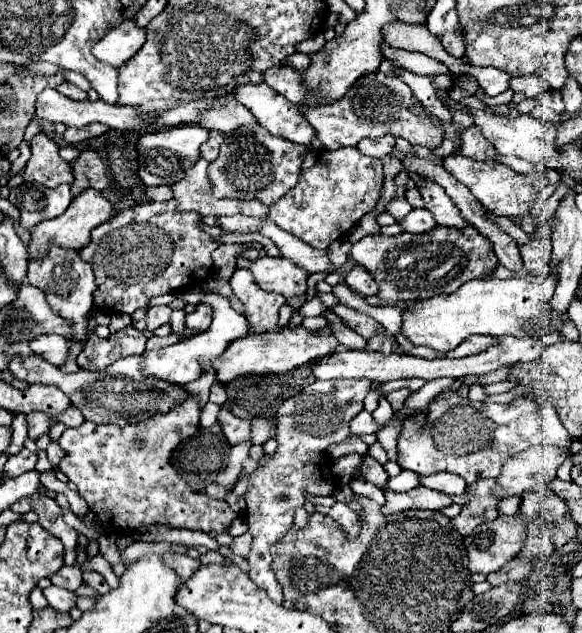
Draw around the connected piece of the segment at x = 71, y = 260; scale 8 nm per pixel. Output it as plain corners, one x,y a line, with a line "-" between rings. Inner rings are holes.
52,247
50,253
44,259
36,259
28,263
28,283
42,289
46,295
46,301
50,309
66,319
72,325
72,333
66,337
68,341
88,341
88,317
94,309
92,305
92,293
96,291
94,273
88,263
84,263
74,249
60,249

